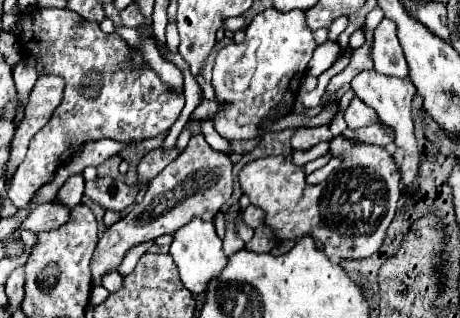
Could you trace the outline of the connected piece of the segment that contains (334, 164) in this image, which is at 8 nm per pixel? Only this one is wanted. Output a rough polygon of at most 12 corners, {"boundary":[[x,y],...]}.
{"boundary":[[332,158],[324,168],[308,174],[306,182],[324,182],[340,164],[342,158]]}

